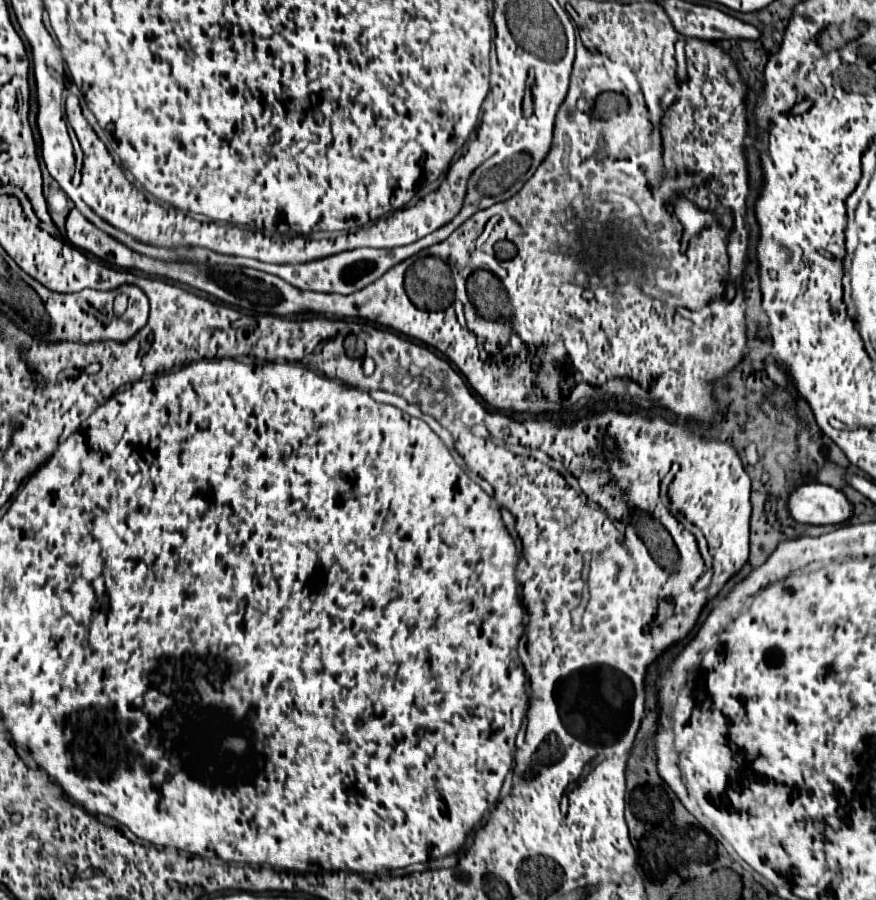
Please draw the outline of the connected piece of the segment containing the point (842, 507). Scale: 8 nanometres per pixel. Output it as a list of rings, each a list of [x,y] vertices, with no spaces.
[[[820,482],[802,484],[788,496],[788,514],[800,524],[840,524],[852,516],[846,496]]]

